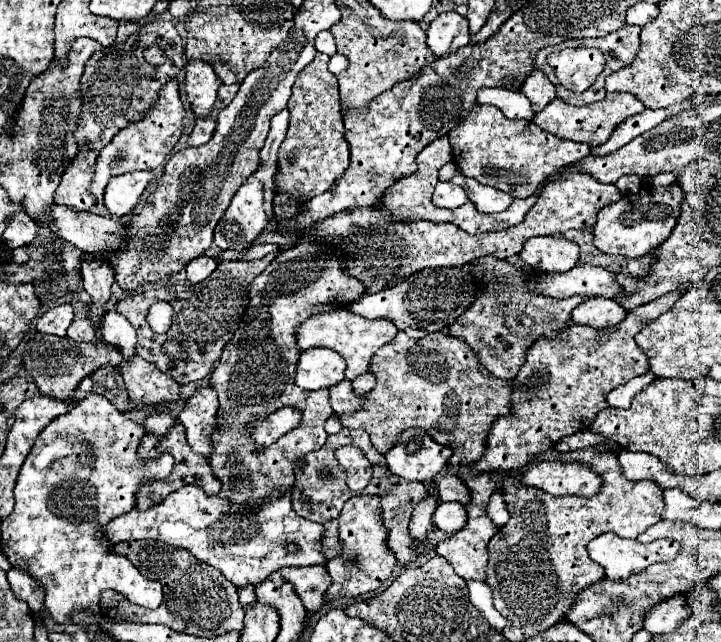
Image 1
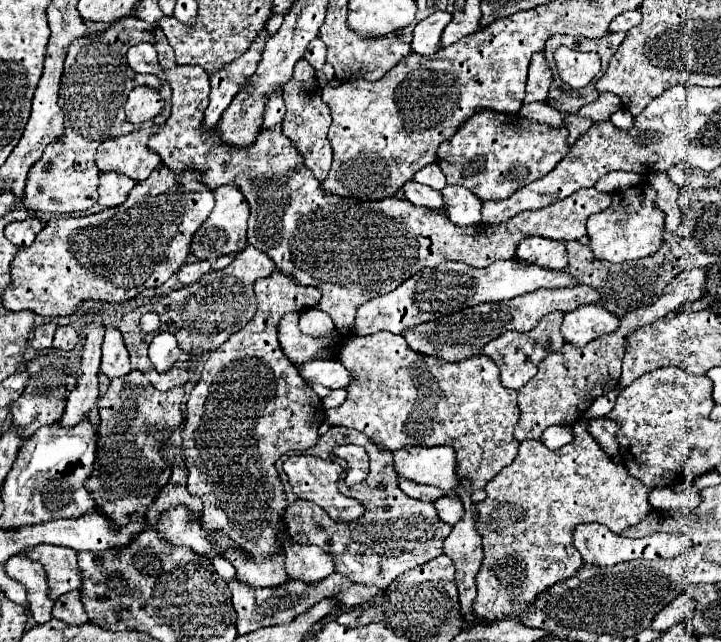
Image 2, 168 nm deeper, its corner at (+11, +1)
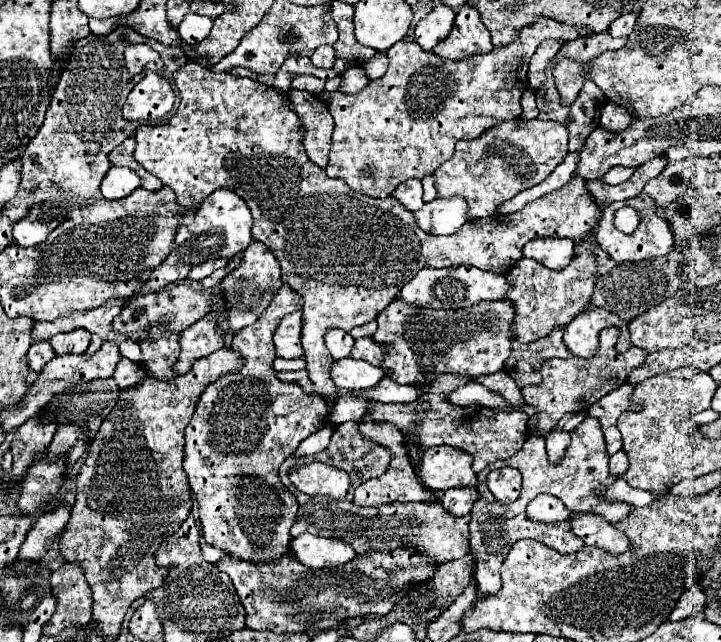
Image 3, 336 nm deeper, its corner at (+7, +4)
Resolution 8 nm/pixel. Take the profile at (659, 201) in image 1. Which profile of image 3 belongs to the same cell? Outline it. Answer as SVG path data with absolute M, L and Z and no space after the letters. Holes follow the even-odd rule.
M645 192L637 198L631 198L631 200L625 200L625 202L613 202L607 208L603 208L601 222L595 228L595 236L597 236L599 246L617 262L641 262L641 260L649 260L649 258L657 258L657 256L667 256L675 246L669 224L653 212L653 202ZM623 206L633 206L639 212L641 224L633 234L623 234L613 226L613 214Z

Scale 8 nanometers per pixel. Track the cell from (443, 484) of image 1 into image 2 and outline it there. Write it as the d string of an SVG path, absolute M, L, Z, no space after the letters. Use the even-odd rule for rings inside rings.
M399 479L399 487L405 495L409 495L413 499L419 499L419 501L437 501L443 495L443 491L439 487L420 485L413 483L413 481L407 481L407 479Z

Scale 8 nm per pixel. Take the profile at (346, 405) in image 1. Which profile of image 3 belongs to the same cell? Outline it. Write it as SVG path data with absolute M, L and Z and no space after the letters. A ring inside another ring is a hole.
M299 370L299 372L277 372L277 376L279 376L279 380L299 384L303 388L303 392L307 392L307 394L313 392L313 382L309 380L309 374L305 370Z

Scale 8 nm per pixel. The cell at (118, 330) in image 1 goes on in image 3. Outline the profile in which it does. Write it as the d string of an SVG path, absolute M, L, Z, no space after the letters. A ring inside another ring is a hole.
M123 358L119 362L113 378L119 388L133 388L133 386L137 386L137 382L141 384L141 378L145 378L145 372L139 366L135 366L133 362L129 362L127 358Z

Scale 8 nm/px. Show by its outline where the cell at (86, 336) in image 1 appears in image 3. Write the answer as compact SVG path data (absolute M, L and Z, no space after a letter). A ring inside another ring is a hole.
M77 328L73 332L53 336L49 342L51 342L51 348L55 350L55 354L63 356L63 354L83 354L89 346L89 338L91 338L91 334L87 330Z

